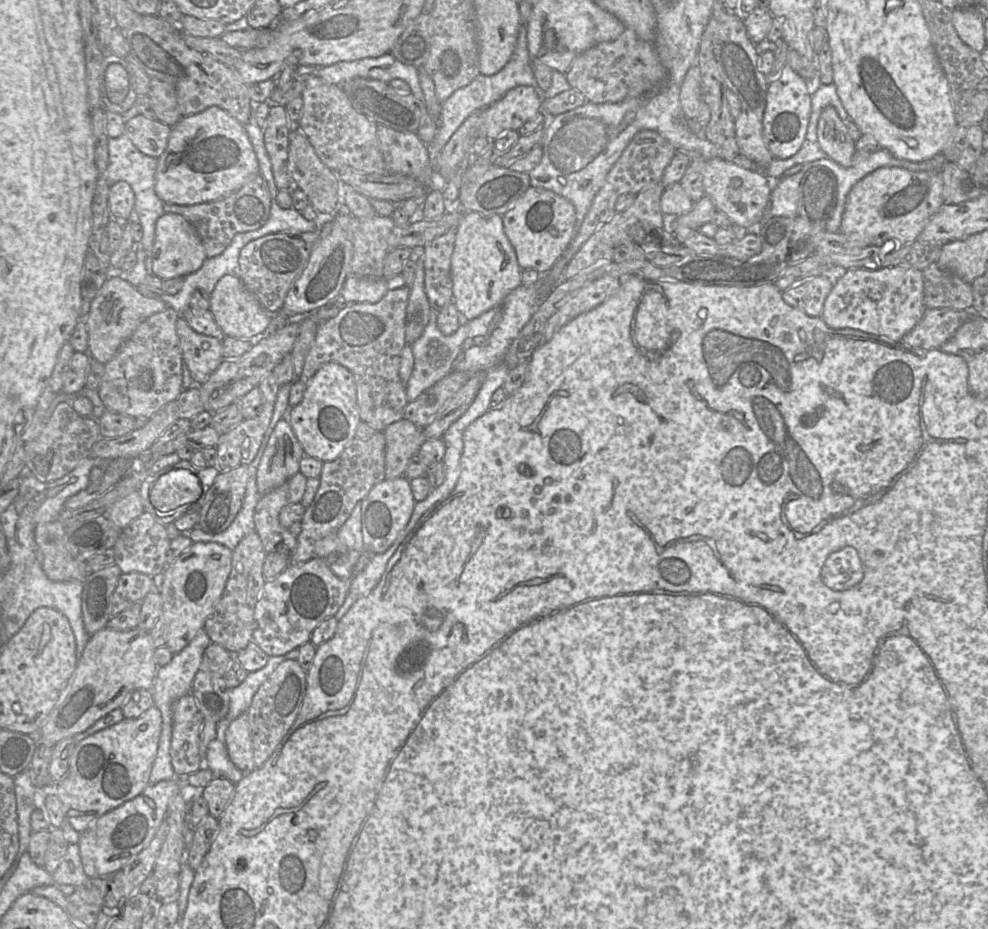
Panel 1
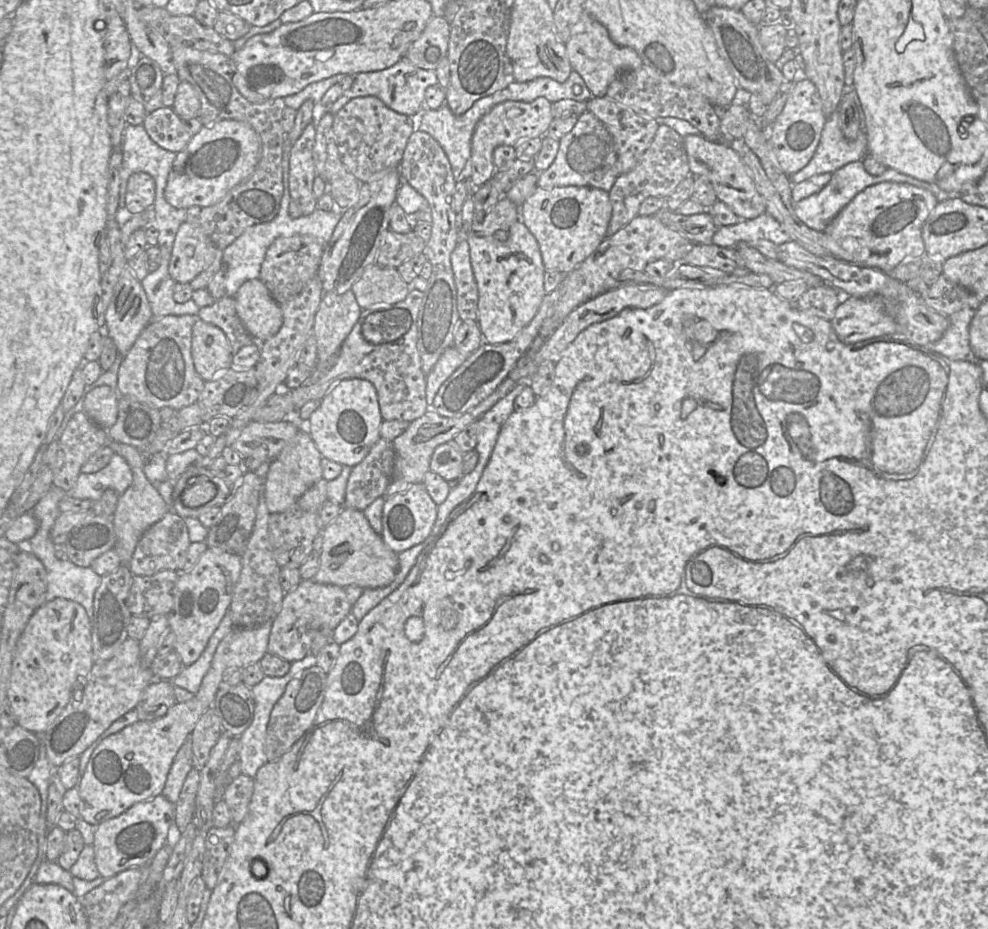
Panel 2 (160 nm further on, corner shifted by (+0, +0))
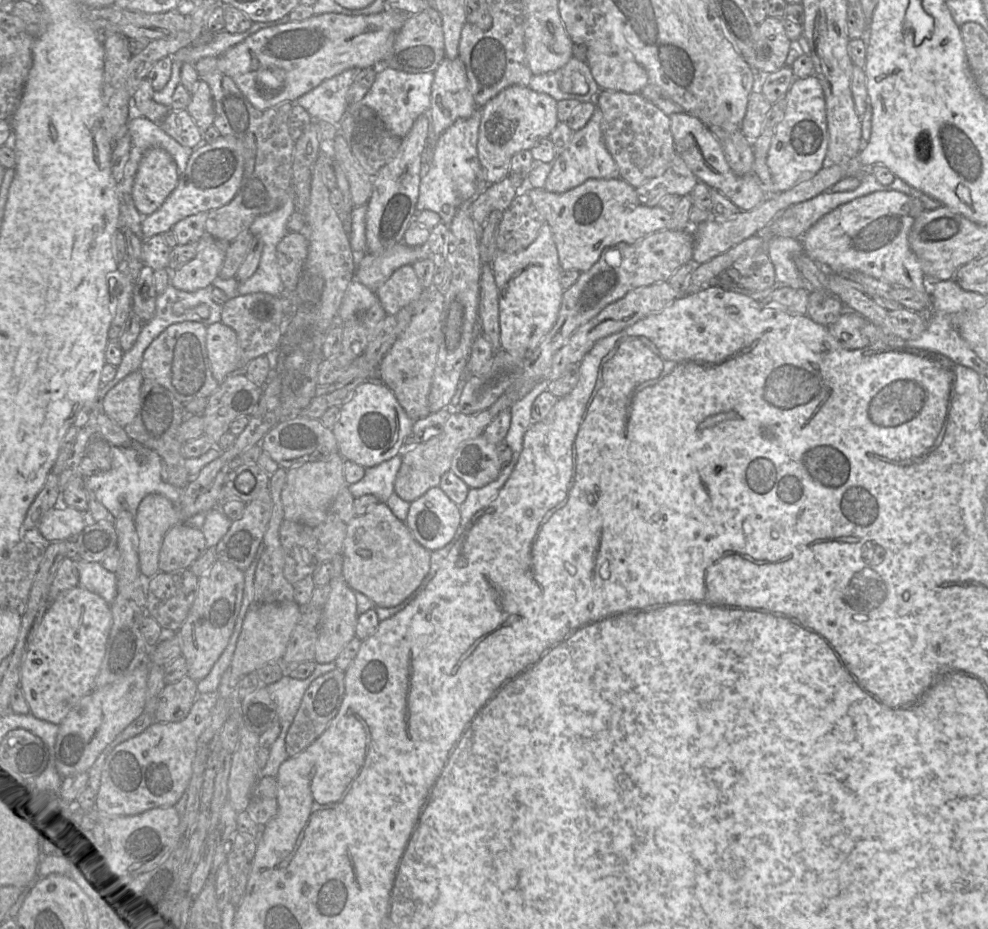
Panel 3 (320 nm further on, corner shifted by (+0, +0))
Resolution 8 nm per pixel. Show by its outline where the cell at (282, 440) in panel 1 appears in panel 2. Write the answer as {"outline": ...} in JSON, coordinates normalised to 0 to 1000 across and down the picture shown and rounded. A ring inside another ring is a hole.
{"outline":[[[303,463],[299,471],[272,501],[268,513],[268,537],[273,552],[293,549],[318,520],[327,516],[326,493],[313,467]]]}

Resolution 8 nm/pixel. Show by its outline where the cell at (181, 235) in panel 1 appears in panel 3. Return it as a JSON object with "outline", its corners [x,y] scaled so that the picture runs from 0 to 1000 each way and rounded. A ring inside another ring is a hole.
{"outline":[[[206,253],[200,258],[198,276],[173,292],[173,306],[185,313],[196,314],[215,307],[228,279],[228,268],[222,258]]]}

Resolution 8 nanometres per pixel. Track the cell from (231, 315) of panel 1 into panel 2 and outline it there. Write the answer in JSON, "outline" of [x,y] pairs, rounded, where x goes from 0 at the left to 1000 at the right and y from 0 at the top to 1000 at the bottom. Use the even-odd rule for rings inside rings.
{"outline":[[[262,300],[250,301],[243,308],[237,321],[240,339],[258,367],[266,368],[280,358],[285,350],[284,332],[276,323],[267,305]]]}

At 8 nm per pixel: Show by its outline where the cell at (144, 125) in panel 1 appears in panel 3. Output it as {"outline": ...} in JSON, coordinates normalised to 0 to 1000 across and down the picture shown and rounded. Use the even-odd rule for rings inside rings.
{"outline":[[[188,117],[173,118],[162,137],[184,157],[197,160],[205,153],[201,138]]]}

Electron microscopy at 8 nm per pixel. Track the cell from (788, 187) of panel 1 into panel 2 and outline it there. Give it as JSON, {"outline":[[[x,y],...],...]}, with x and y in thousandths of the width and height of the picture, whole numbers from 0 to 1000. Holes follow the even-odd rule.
{"outline":[[[871,172],[860,174],[853,180],[847,182],[842,187],[840,196],[827,209],[813,213],[804,220],[805,231],[819,245],[826,249],[834,249],[839,240],[854,225],[854,223],[876,202],[889,198],[891,196],[907,196],[918,197],[927,201],[931,201],[941,206],[949,215],[953,217],[961,213],[961,209],[951,203],[947,198],[938,197],[928,194],[922,189],[913,187],[905,182],[898,181],[896,185],[890,189],[880,187]]]}

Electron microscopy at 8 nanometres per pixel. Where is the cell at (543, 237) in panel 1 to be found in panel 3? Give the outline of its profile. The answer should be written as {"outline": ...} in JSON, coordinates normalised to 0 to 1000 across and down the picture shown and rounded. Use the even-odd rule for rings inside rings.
{"outline":[[[629,192],[596,193],[571,208],[535,202],[533,210],[558,247],[570,291],[595,292],[617,265],[642,262],[657,252],[677,247],[680,235],[680,230],[667,222],[648,220],[644,202]]]}

